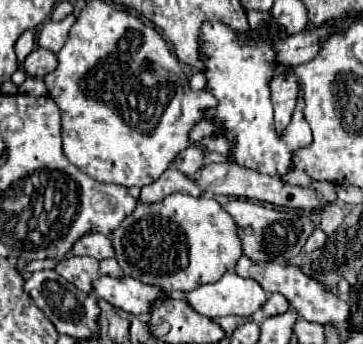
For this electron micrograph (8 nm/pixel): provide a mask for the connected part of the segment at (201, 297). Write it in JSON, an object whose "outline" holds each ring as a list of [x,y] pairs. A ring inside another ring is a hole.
{"outline":[[[226,271],[216,283],[202,285],[186,293],[188,305],[214,319],[222,315],[240,315],[248,317],[266,301],[264,289],[252,279],[242,279]]]}

